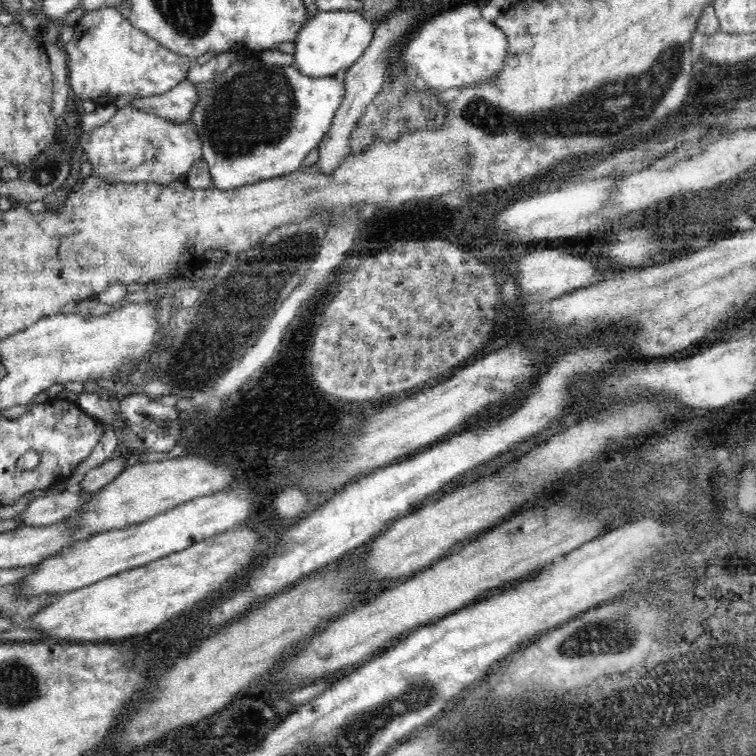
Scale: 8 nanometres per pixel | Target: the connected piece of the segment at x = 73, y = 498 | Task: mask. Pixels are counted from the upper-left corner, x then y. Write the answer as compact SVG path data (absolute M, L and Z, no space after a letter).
M67 490L57 494L36 497L32 499L23 513L19 514L21 526L50 526L65 520L77 513L82 503L90 496L82 494L81 490L70 492Z

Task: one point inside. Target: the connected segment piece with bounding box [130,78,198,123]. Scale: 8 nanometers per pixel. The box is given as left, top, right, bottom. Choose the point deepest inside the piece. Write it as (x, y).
(177, 104)

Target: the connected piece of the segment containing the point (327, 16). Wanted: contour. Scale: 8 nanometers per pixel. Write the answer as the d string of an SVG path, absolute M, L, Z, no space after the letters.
M334 10L317 12L298 31L295 38L294 65L309 77L335 75L341 68L348 70L369 47L375 29L359 12Z

